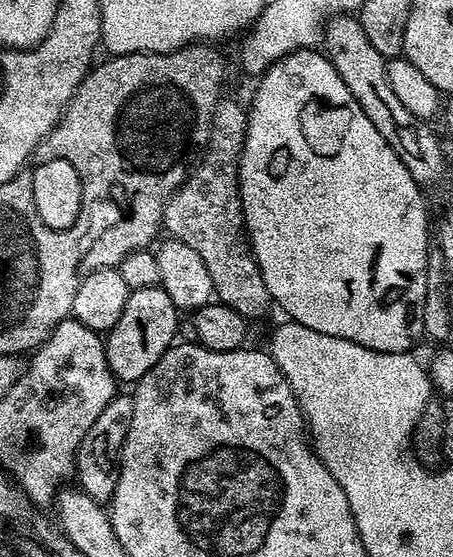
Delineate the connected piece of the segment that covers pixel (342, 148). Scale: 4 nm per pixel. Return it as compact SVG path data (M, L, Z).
M299 48L296 52L289 52L274 61L257 80L258 89L255 90L254 101L248 104L246 113L246 137L242 143L242 157L238 163L238 189L246 235L260 266L264 286L268 286L271 301L277 307L279 304L290 315L287 317L293 323L308 326L308 330L316 330L332 338L344 338L348 342L356 342L377 352L410 352L413 344L424 336L422 311L426 292L425 267L428 261L428 246L432 241L432 224L431 221L426 221L426 204L422 201L423 189L419 188L412 174L408 174L404 162L400 162L392 146L384 142L380 130L376 130L376 126L368 122L364 110L360 110L360 102L352 98L352 90L348 90L344 78L340 78L332 62L321 51Z

